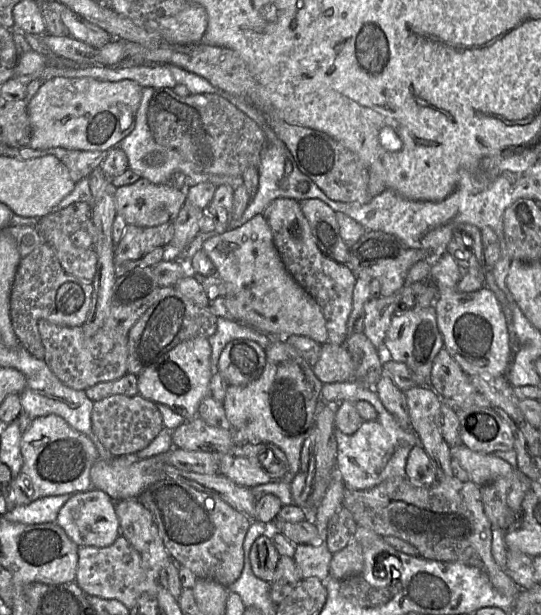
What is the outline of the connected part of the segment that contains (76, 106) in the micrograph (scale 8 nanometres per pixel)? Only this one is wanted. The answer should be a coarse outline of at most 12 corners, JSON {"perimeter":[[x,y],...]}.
{"perimeter":[[45,80],[28,147],[101,152],[134,128],[132,80]]}

